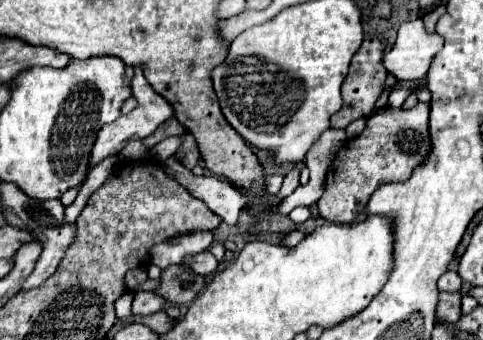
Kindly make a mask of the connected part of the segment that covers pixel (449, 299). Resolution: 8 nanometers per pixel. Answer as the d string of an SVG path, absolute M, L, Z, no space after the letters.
M440 292L440 302L436 308L436 318L444 324L454 324L462 316L460 312L460 294L454 292Z

